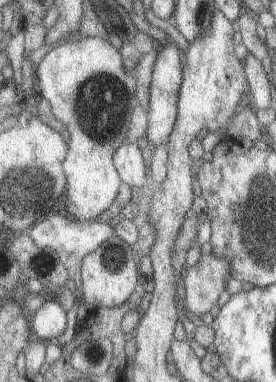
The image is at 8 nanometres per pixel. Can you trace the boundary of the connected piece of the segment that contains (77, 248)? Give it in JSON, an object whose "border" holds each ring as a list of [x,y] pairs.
{"border":[[[51,213],[47,215],[41,223],[35,223],[27,235],[35,241],[35,245],[43,247],[43,249],[55,249],[59,253],[59,259],[63,261],[65,269],[69,271],[69,277],[75,281],[75,285],[79,287],[79,281],[83,279],[81,275],[81,261],[85,259],[85,255],[93,253],[97,247],[101,247],[101,243],[109,241],[115,231],[113,225],[107,223],[97,223],[97,221],[81,221],[75,217],[69,217],[65,213]]]}

